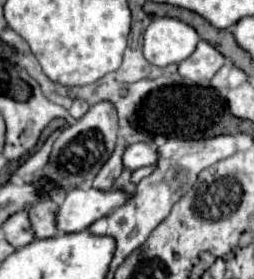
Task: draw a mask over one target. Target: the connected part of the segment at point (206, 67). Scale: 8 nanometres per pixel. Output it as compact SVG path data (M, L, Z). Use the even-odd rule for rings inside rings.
M201 40L197 44L197 50L179 64L179 74L187 80L201 82L205 78L211 78L225 64L225 60L227 58L223 58L223 54L215 50L215 46Z

